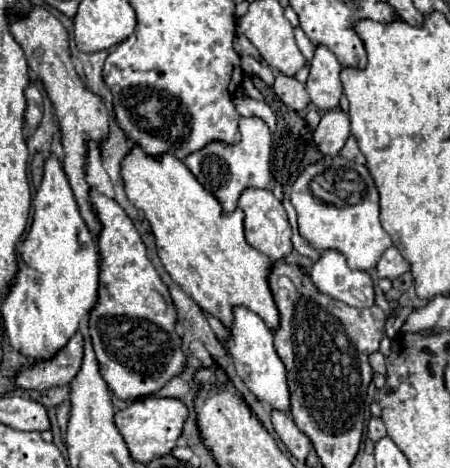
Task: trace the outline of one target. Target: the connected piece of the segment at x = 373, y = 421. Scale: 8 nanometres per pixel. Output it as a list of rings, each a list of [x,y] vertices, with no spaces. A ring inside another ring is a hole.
[[[370,418],[370,422],[368,422],[368,438],[372,442],[378,442],[384,436],[386,436],[386,426],[384,426],[382,418]]]

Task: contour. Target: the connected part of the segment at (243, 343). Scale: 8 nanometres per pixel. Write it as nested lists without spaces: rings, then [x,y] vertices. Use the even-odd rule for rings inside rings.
[[[246,306],[234,308],[234,320],[228,326],[228,332],[230,332],[230,336],[224,338],[224,342],[228,346],[232,360],[234,360],[236,372],[244,380],[248,390],[256,398],[266,400],[272,408],[288,410],[290,408],[290,394],[288,394],[288,386],[286,386],[286,370],[284,370],[284,364],[278,358],[274,344],[272,344],[274,332],[264,324],[264,320],[258,314],[254,314]]]

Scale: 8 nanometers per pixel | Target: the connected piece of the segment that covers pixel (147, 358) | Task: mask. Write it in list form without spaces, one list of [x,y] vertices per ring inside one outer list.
[[[90,190],[90,200],[102,224],[102,232],[98,236],[98,248],[102,256],[100,288],[98,302],[90,312],[90,336],[100,364],[100,374],[106,380],[108,388],[116,398],[132,402],[144,396],[158,394],[172,378],[176,378],[184,370],[186,354],[182,350],[182,338],[176,334],[178,312],[166,284],[160,280],[156,268],[148,260],[146,246],[126,212],[114,200],[98,194],[96,190]]]

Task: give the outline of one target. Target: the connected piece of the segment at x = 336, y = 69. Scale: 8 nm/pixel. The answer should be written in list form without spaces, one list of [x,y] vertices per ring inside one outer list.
[[[316,46],[314,56],[310,60],[310,76],[306,82],[306,92],[310,94],[312,104],[320,110],[332,110],[338,106],[342,96],[340,82],[340,62],[326,46]]]

